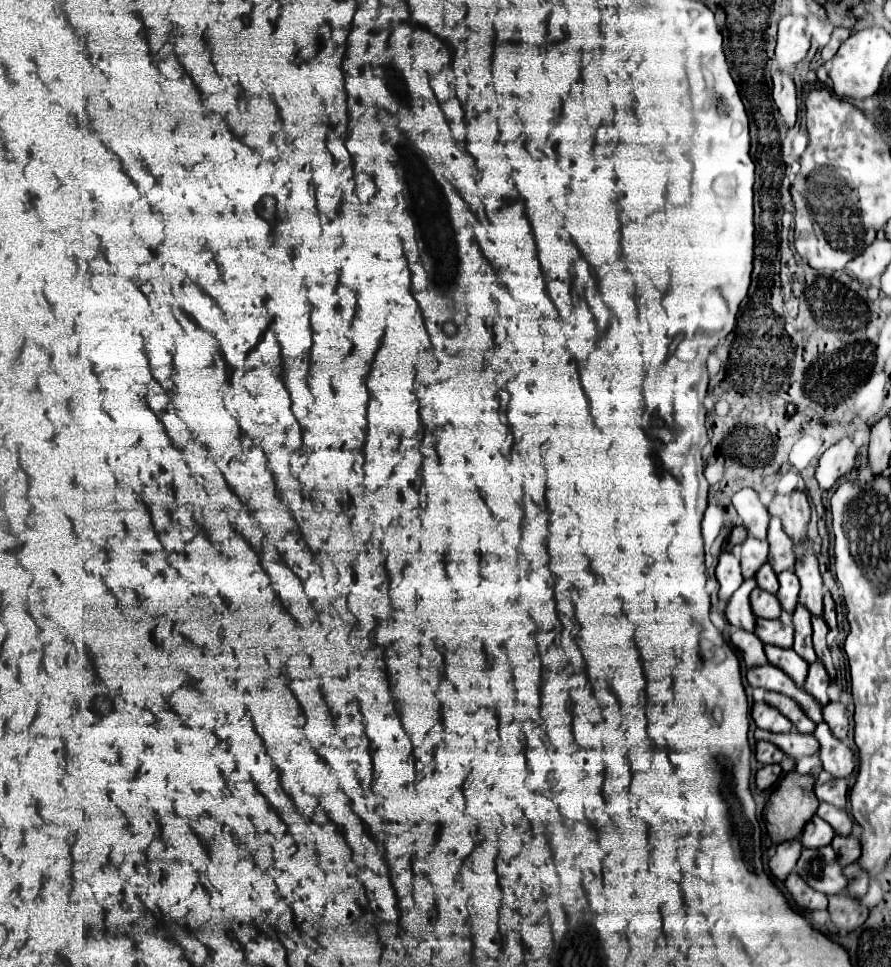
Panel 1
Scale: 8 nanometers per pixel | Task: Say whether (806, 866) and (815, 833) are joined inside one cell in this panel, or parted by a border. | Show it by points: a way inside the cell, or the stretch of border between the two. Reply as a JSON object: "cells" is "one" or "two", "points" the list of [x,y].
{"cells":"two","points":[[804,848],[818,849],[819,847],[826,847],[827,845],[831,844]]}

